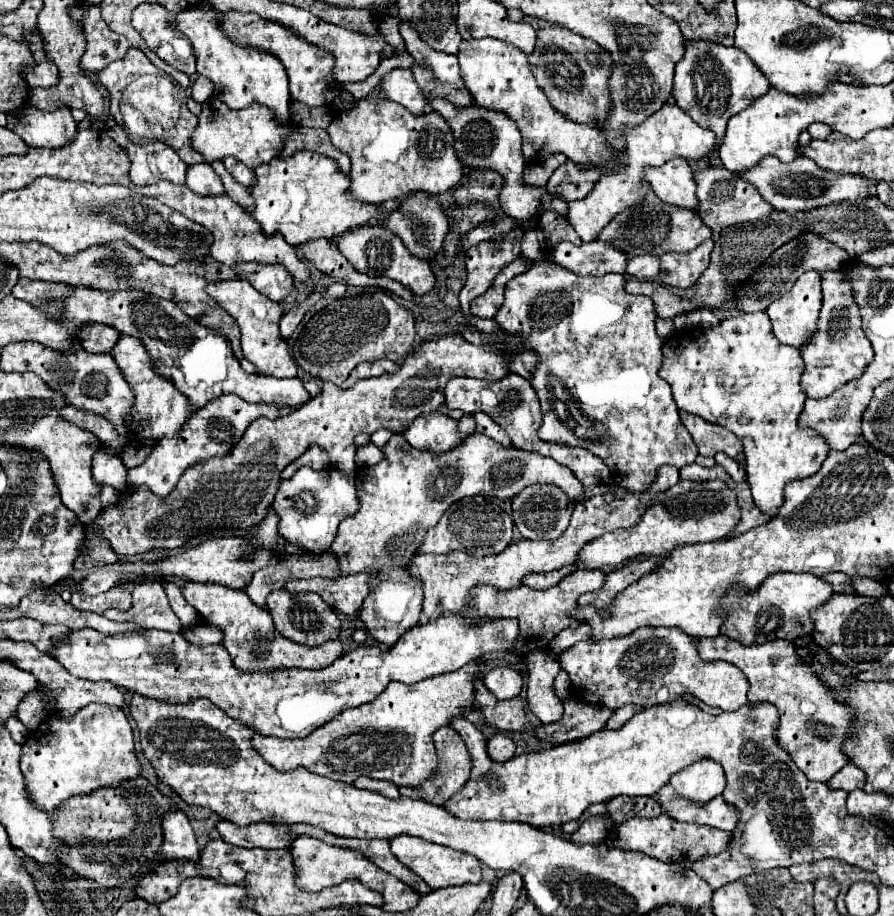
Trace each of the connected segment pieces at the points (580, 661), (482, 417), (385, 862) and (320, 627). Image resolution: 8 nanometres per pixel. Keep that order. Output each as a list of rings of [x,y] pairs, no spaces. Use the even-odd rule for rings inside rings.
[[[644,626],[622,638],[610,638],[604,642],[578,642],[560,654],[560,666],[568,672],[578,696],[590,704],[604,704],[610,708],[622,708],[624,704],[640,704],[644,708],[666,704],[692,694],[706,702],[708,706],[718,706],[722,710],[738,710],[748,702],[748,682],[746,676],[732,664],[726,662],[706,662],[696,650],[696,640],[678,628],[652,628]]]
[[[478,412],[478,414],[474,414],[474,420],[476,420],[476,430],[478,432],[482,432],[482,434],[498,440],[498,442],[502,442],[508,448],[514,448],[512,442],[510,442],[510,438],[506,438],[506,432],[500,426],[496,426],[496,422],[488,414],[480,414]]]
[[[292,824],[290,826],[290,832],[292,832],[292,838],[298,838],[302,836],[300,830],[306,830],[308,836],[314,836],[314,838],[320,838],[324,840],[326,844],[332,844],[332,846],[340,846],[340,848],[352,848],[352,850],[358,850],[362,852],[370,862],[374,862],[378,868],[382,868],[384,872],[390,872],[394,874],[398,880],[410,884],[416,892],[420,894],[426,894],[430,888],[426,886],[426,882],[418,882],[418,876],[412,874],[406,866],[402,866],[398,862],[398,858],[394,858],[394,854],[390,852],[390,844],[388,840],[358,840],[358,838],[338,838],[322,828],[314,828],[314,826],[308,826],[308,824]]]
[[[284,588],[274,590],[274,594],[270,594],[270,598],[266,598],[266,608],[272,614],[274,628],[280,634],[284,634],[286,638],[290,638],[290,640],[294,640],[298,644],[318,646],[318,644],[322,644],[326,640],[338,638],[338,634],[340,634],[340,620],[330,610],[330,606],[326,606],[326,602],[316,594],[308,594],[308,592],[290,594]]]

